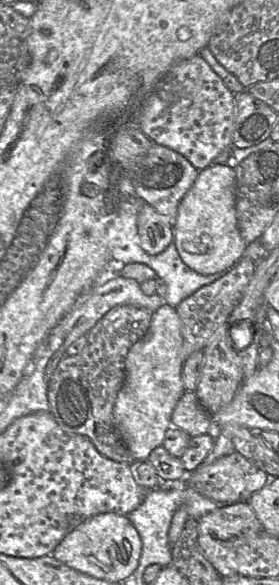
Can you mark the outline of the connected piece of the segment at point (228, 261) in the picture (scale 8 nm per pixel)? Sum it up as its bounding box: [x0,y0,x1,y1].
[174,164,247,275]

